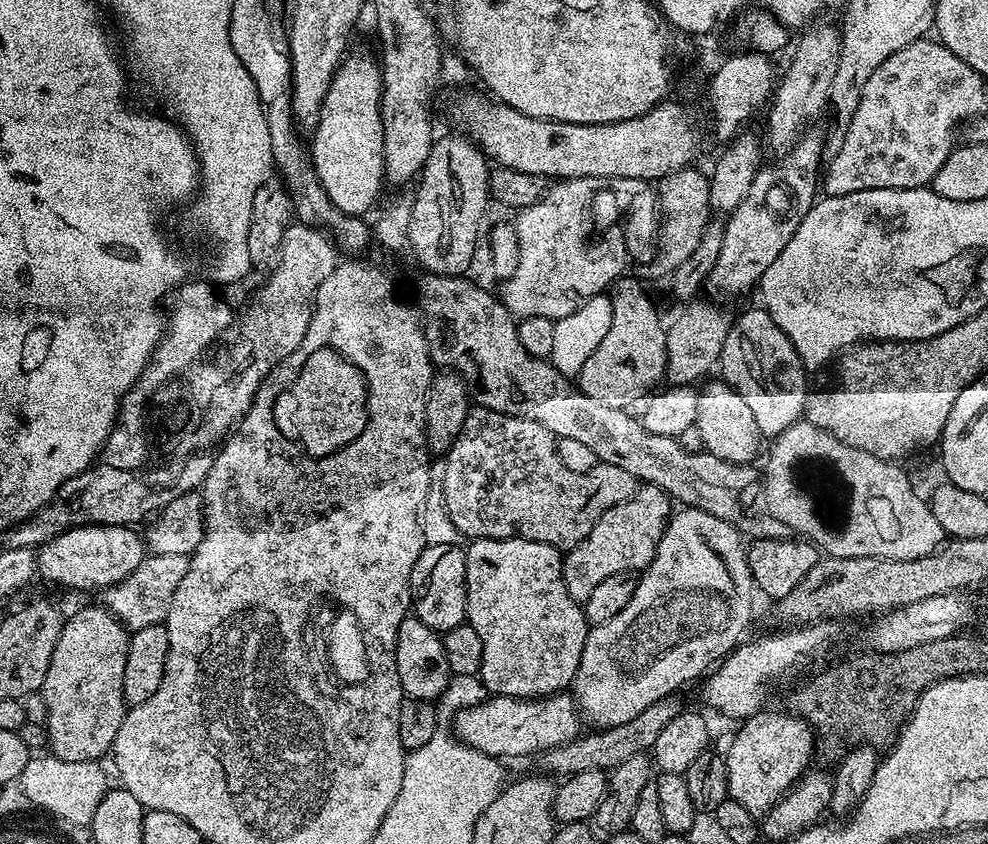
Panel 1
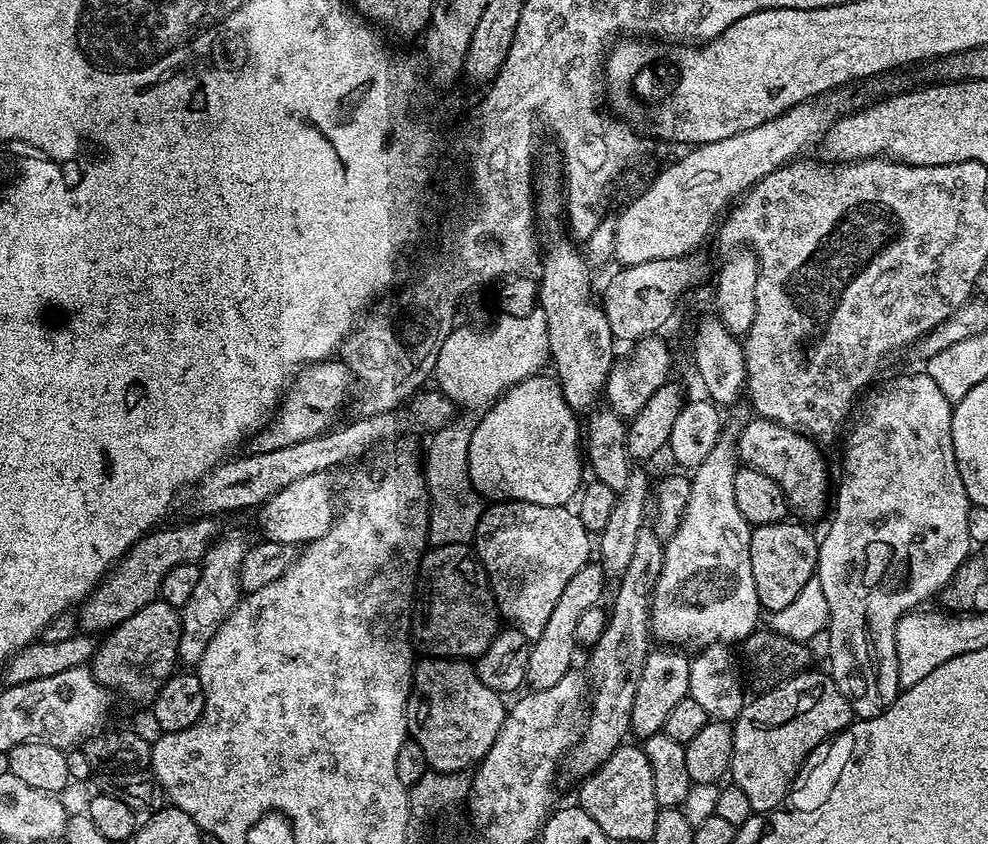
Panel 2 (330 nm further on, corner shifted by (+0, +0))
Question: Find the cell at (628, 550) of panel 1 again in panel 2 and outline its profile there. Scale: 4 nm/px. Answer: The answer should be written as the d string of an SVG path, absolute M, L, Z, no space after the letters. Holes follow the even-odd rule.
M589 562L570 578L566 590L562 590L562 595L558 597L558 603L554 606L554 614L550 614L550 619L546 621L546 626L538 638L531 641L528 649L528 661L526 662L526 684L533 692L550 690L550 686L562 682L562 678L567 672L573 671L572 659L578 653L578 645L574 638L574 629L581 615L585 610L590 610L590 606L600 604L604 596L604 580L606 573L599 563Z

